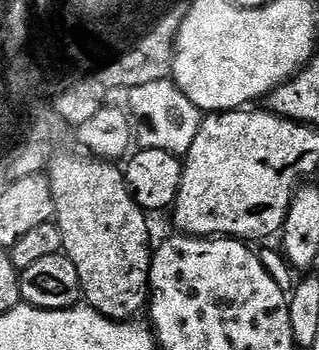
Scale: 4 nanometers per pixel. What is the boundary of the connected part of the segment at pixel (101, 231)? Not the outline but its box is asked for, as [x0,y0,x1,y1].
[48,155,150,322]

